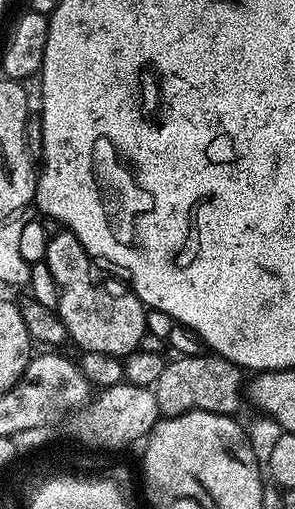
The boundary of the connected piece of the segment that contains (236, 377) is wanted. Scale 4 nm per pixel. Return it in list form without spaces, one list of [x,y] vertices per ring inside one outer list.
[[[205,355],[203,357],[177,356],[176,361],[169,360],[164,366],[161,377],[154,386],[156,402],[164,417],[177,417],[192,410],[207,413],[235,414],[242,401],[242,390],[246,377],[240,366],[224,357]]]

